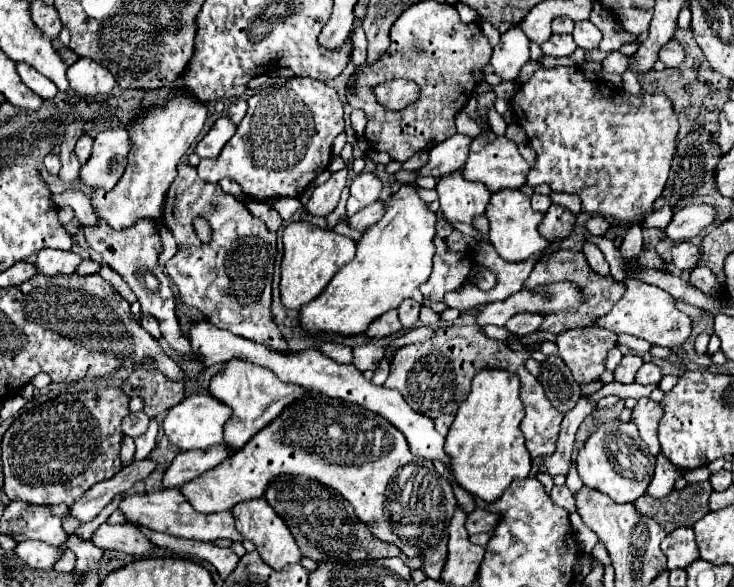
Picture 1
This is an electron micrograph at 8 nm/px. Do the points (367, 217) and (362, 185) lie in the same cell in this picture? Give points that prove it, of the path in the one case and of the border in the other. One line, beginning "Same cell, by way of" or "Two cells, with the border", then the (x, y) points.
Two cells, with the border (348, 218), (351, 218), (359, 210), (374, 204), (380, 199)

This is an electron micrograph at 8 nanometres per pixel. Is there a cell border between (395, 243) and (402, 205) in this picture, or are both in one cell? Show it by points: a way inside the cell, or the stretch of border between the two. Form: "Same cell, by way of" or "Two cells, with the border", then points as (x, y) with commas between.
Same cell, by way of (401, 224)

